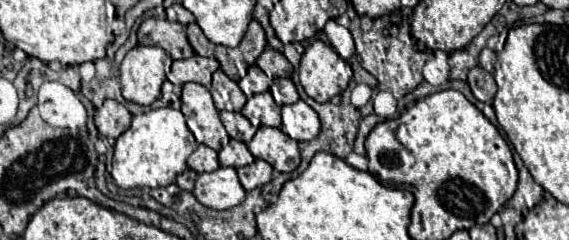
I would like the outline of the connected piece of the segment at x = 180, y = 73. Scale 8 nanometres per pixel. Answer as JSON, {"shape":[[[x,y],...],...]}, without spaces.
{"shape":[[[191,56],[187,60],[175,60],[171,66],[171,72],[167,74],[167,80],[171,84],[187,84],[197,82],[203,86],[211,86],[211,74],[219,68],[219,62],[215,58],[203,58],[203,56]]]}

